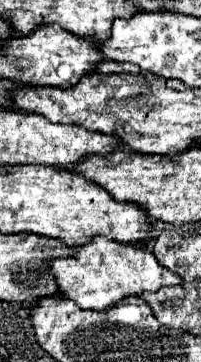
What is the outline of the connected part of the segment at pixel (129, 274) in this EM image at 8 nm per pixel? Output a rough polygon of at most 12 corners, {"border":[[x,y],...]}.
{"border":[[94,237],[50,261],[62,297],[106,311],[182,285],[148,249]]}

